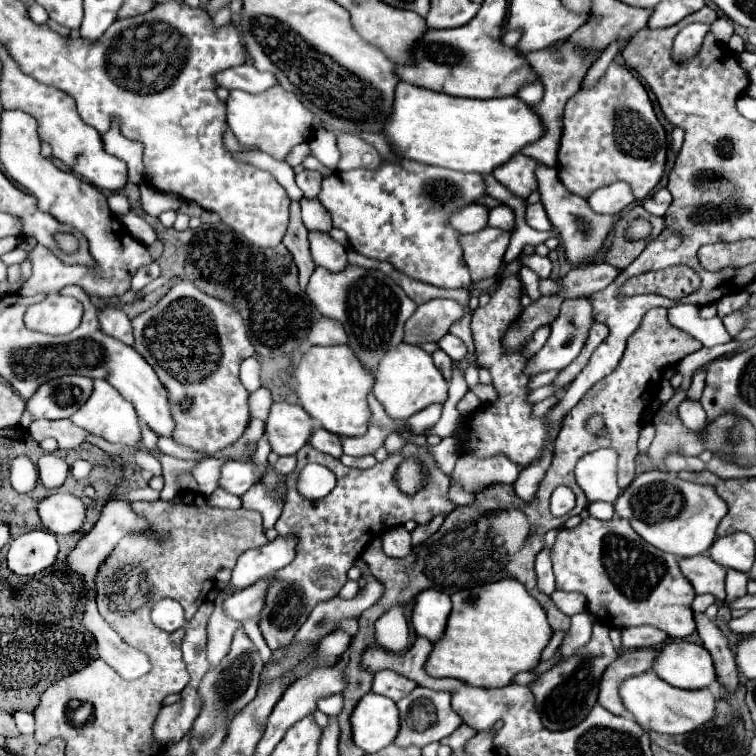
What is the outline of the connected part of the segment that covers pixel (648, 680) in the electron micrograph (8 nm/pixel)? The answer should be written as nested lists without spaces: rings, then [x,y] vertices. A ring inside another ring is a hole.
[[[651,670],[623,680],[623,684],[619,686],[619,698],[623,700],[623,706],[641,728],[653,730],[659,734],[691,732],[701,724],[705,724],[707,720],[711,720],[715,712],[715,694],[711,688],[701,688],[701,690],[673,688]]]

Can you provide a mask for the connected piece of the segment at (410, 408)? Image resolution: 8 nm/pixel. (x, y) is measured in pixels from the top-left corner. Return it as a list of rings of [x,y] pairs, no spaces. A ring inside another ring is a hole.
[[[399,344],[391,352],[385,354],[377,368],[377,378],[373,386],[375,398],[383,404],[387,416],[393,416],[393,420],[407,420],[415,412],[431,406],[431,404],[445,404],[447,400],[447,388],[449,384],[441,376],[441,372],[435,368],[431,354],[421,350],[419,346],[411,344]]]

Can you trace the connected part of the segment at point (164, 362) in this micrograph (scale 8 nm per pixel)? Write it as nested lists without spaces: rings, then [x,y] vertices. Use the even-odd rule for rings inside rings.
[[[181,280],[153,308],[139,314],[133,324],[135,324],[135,350],[153,366],[155,374],[167,388],[173,418],[177,422],[173,430],[175,442],[207,454],[233,444],[243,434],[249,422],[249,406],[247,406],[249,392],[239,382],[239,364],[243,358],[255,354],[239,312],[233,306],[213,296],[207,296],[205,292],[195,288],[193,282]]]

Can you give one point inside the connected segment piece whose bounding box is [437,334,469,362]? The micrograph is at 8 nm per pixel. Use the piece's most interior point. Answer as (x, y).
(451, 344)

